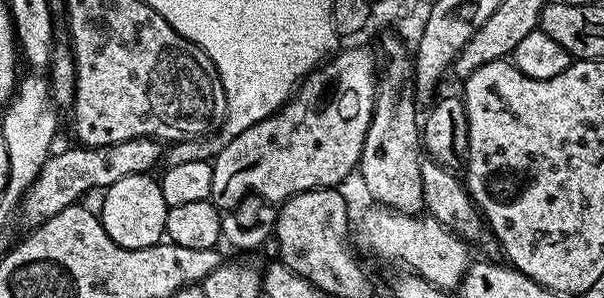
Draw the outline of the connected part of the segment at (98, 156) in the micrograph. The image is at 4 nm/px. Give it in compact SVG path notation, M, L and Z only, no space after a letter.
M136 138L119 144L76 149L65 150L62 154L54 152L43 164L39 176L21 199L19 218L26 222L26 227L42 226L51 216L63 212L63 208L78 205L88 190L101 192L115 184L115 180L123 180L123 176L150 173L154 169L152 166L163 158L162 143L156 138Z

